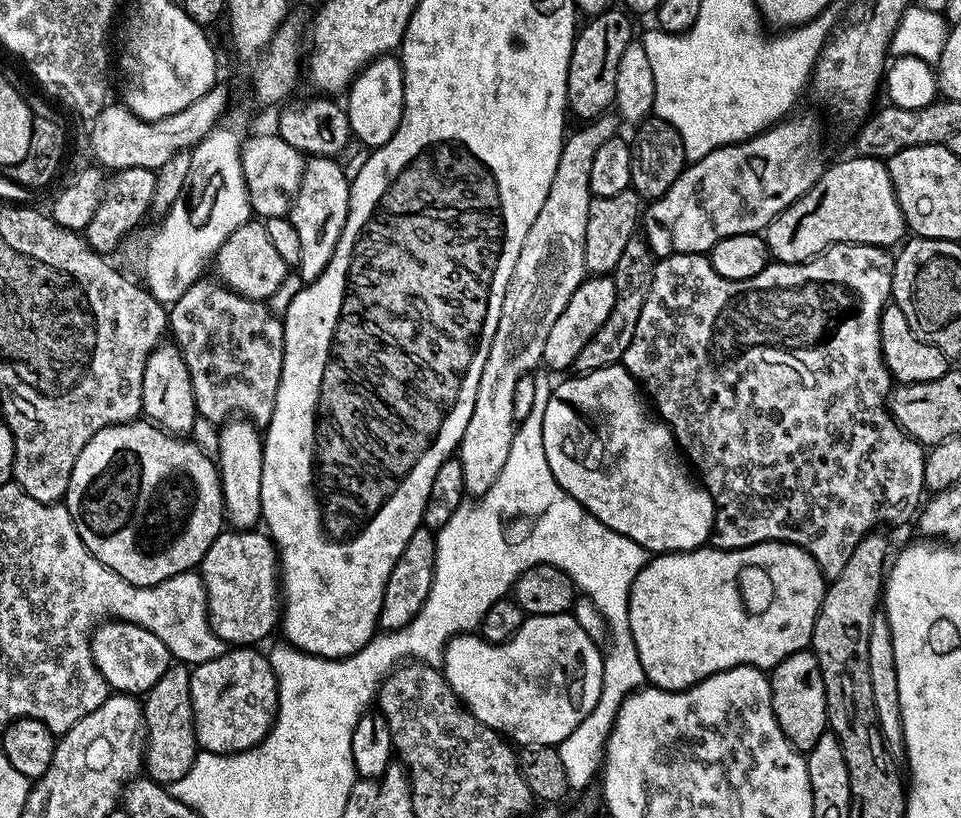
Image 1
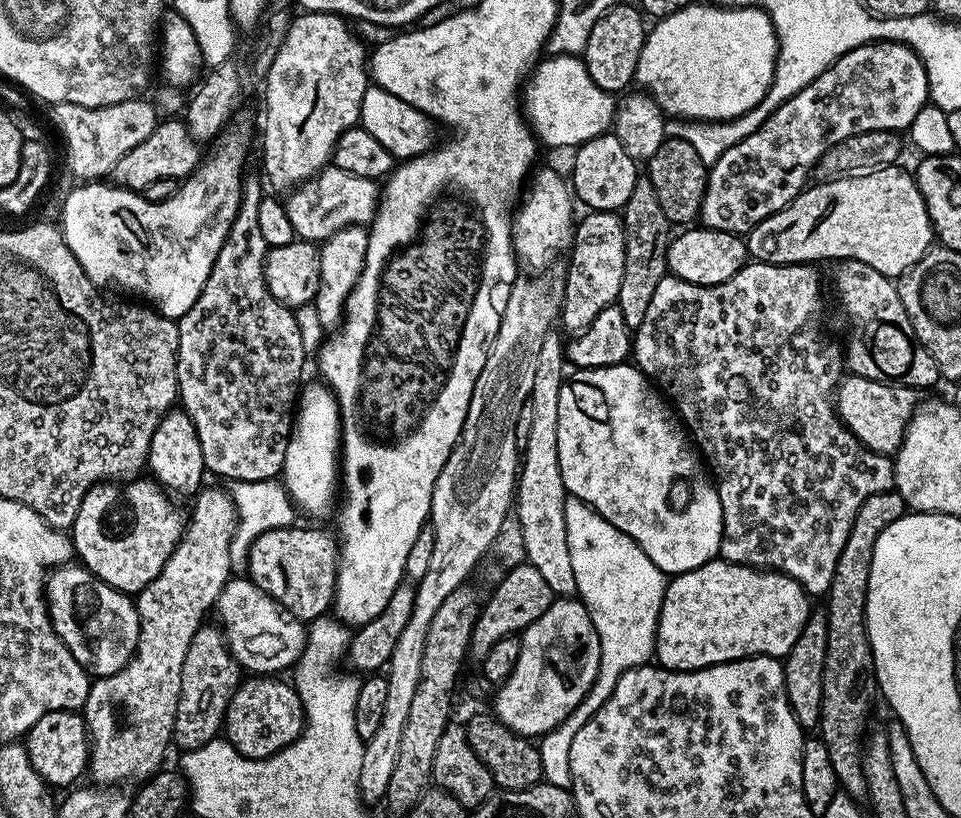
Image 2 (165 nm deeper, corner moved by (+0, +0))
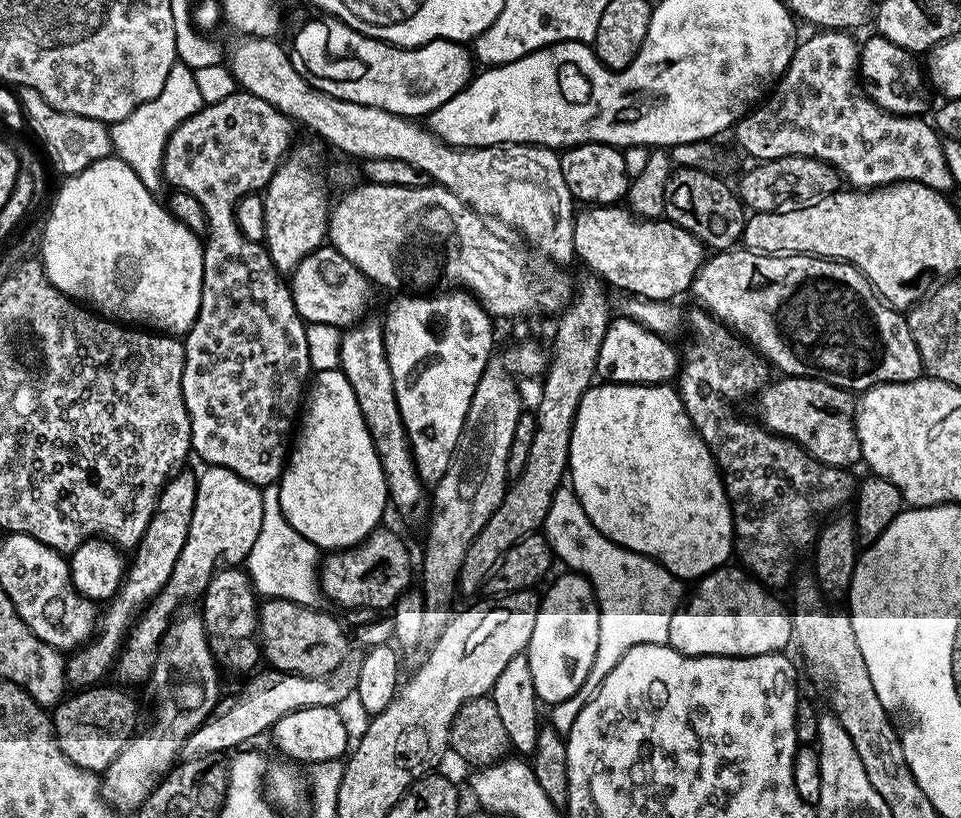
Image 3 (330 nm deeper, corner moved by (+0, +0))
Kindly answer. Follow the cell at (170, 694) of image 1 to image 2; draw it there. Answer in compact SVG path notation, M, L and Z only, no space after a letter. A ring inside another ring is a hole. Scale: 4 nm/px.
M205 623L194 634L194 638L190 638L190 647L182 662L182 686L172 727L172 739L175 747L180 747L184 752L198 750L221 735L230 698L242 683L242 669L232 659L228 640L223 631L215 623L212 624Z

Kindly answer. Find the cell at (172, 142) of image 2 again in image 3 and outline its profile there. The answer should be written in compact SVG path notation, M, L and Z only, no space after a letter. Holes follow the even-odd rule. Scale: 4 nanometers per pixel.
M238 90L234 94L230 94L230 98L222 98L222 102L203 105L192 117L182 121L170 134L164 154L163 179L168 184L172 183L171 187L173 189L186 194L194 194L194 198L198 198L198 202L202 202L202 210L208 219L206 239L203 241L204 269L202 270L200 309L196 315L196 321L193 322L191 328L183 337L184 373L182 374L182 398L190 418L190 430L192 431L191 451L195 455L197 452L205 460L203 462L205 465L222 466L228 470L234 470L234 474L238 474L240 478L246 478L246 482L257 486L275 485L284 474L284 465L290 455L290 441L294 436L294 425L297 423L298 413L301 411L302 401L306 396L306 385L309 383L312 367L310 366L310 354L306 350L306 321L301 318L294 306L289 281L274 266L274 262L263 243L259 240L248 240L246 234L242 234L242 230L238 230L236 203L246 195L263 193L264 189L268 187L270 178L279 170L288 153L294 147L292 128L294 129L293 121L282 115L274 106L270 106L270 102L262 102L262 98L258 98L249 92Z

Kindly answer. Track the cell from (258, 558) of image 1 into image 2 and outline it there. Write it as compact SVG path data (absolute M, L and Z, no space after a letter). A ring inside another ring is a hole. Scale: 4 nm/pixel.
M279 528L266 530L253 544L248 547L246 557L246 576L253 580L271 600L276 601L289 616L301 621L319 620L324 612L333 607L336 599L336 571L340 569L340 549L338 540L331 531L319 532L316 528Z

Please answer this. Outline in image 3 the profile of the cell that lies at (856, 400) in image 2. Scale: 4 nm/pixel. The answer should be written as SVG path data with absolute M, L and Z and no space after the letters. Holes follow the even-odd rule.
M781 375L776 379L765 384L755 397L755 419L768 431L775 432L777 436L785 436L795 444L801 444L815 460L826 466L848 470L853 467L851 464L859 465L862 457L856 433L856 400L853 393L849 389L839 388L825 380L817 380L815 376Z

